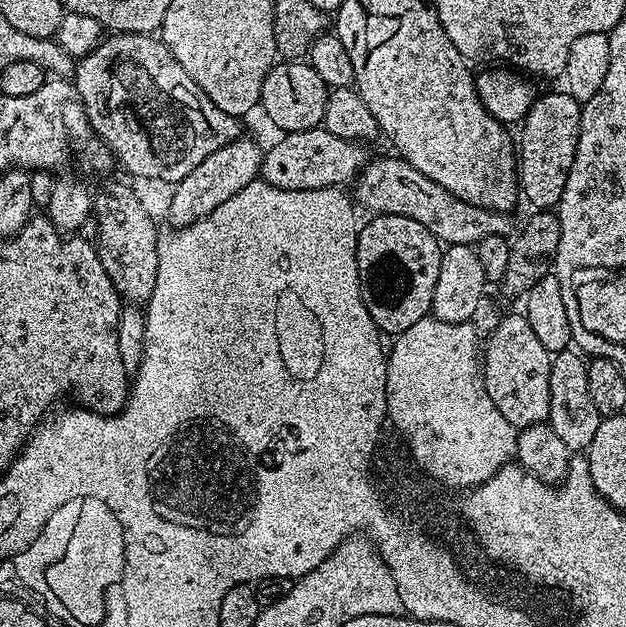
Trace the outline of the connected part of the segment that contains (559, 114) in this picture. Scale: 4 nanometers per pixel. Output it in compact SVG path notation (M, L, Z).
M566 90L545 92L536 97L526 114L519 136L519 188L537 210L556 209L567 186L567 174L571 174L571 162L575 162L575 150L579 146L581 106Z

